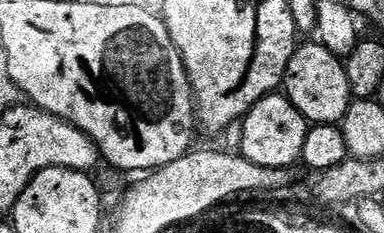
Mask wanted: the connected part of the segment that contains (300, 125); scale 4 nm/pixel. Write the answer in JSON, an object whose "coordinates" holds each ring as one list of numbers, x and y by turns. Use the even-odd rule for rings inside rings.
{"coordinates":[[281,93,264,95,259,102,240,120,241,147,239,154,247,161,260,167,292,168,301,163,303,145,311,124,295,109,291,100]]}

